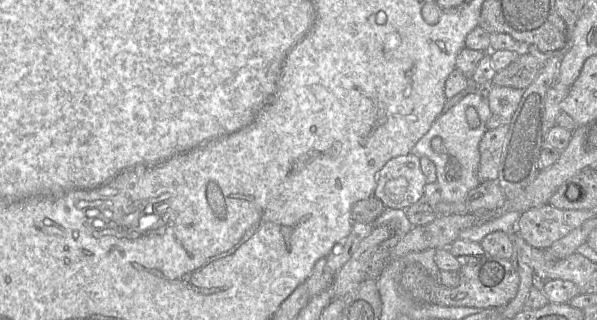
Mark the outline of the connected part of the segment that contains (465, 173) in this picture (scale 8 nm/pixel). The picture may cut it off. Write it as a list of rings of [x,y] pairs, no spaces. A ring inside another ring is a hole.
[[[488,87],[467,94],[445,114],[437,117],[429,131],[418,140],[411,151],[419,158],[428,157],[434,163],[436,182],[440,186],[442,201],[446,203],[464,202],[469,192],[480,184],[477,176],[480,162],[479,143],[487,131],[486,123],[492,116],[488,96]],[[468,107],[474,107],[478,112],[480,125],[476,128],[471,127],[467,122],[465,112]],[[435,137],[443,141],[444,151],[442,153],[437,153],[432,149],[431,141]]]

